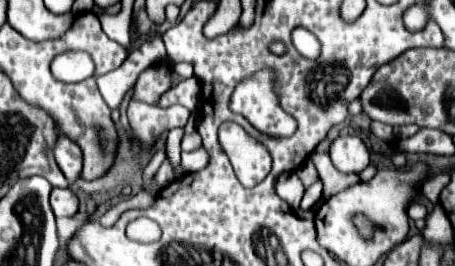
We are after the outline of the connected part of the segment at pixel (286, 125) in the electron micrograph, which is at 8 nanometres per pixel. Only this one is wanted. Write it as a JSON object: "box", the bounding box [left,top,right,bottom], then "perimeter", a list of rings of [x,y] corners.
{"box":[231,71,297,137],"perimeter":[[[259,71],[241,81],[231,97],[231,107],[263,135],[289,137],[297,129],[297,121],[279,107],[277,95],[271,87],[271,77],[271,71]]]}

